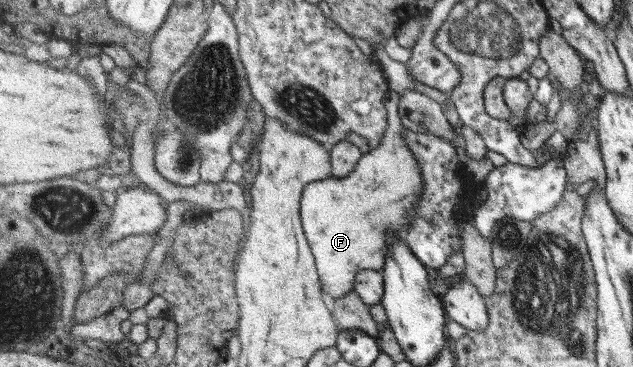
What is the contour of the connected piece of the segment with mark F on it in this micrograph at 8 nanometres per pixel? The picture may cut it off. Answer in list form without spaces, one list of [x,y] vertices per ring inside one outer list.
[[[392,90],[388,101],[389,127],[385,131],[385,139],[379,147],[365,153],[357,167],[345,178],[335,176],[325,180],[317,180],[305,187],[301,202],[301,220],[304,224],[305,235],[315,255],[316,265],[320,273],[320,282],[324,293],[334,298],[344,298],[354,290],[356,276],[363,269],[383,270],[387,259],[387,240],[391,232],[403,236],[409,226],[415,222],[415,214],[425,191],[423,171],[416,154],[411,151],[409,143],[403,135],[404,124],[400,120],[400,94]]]

